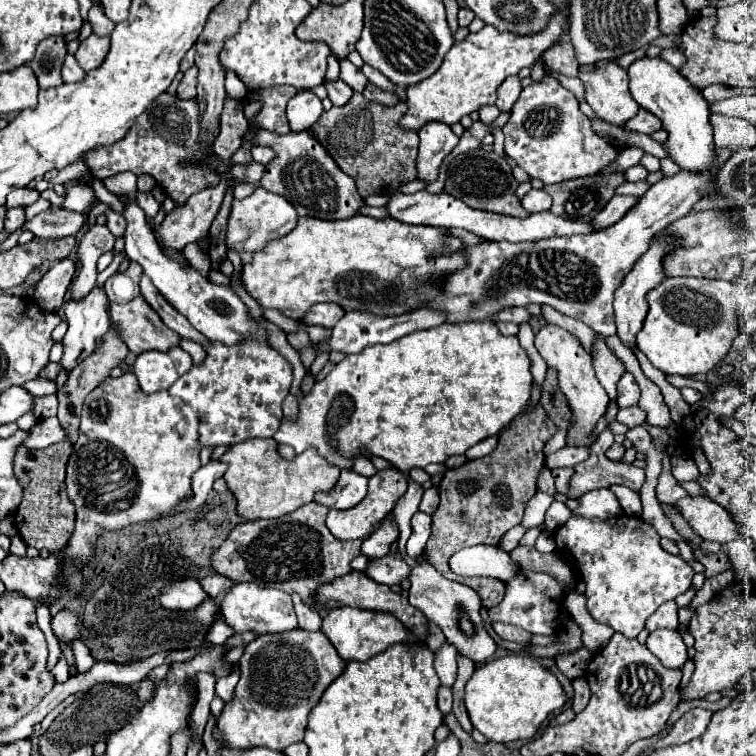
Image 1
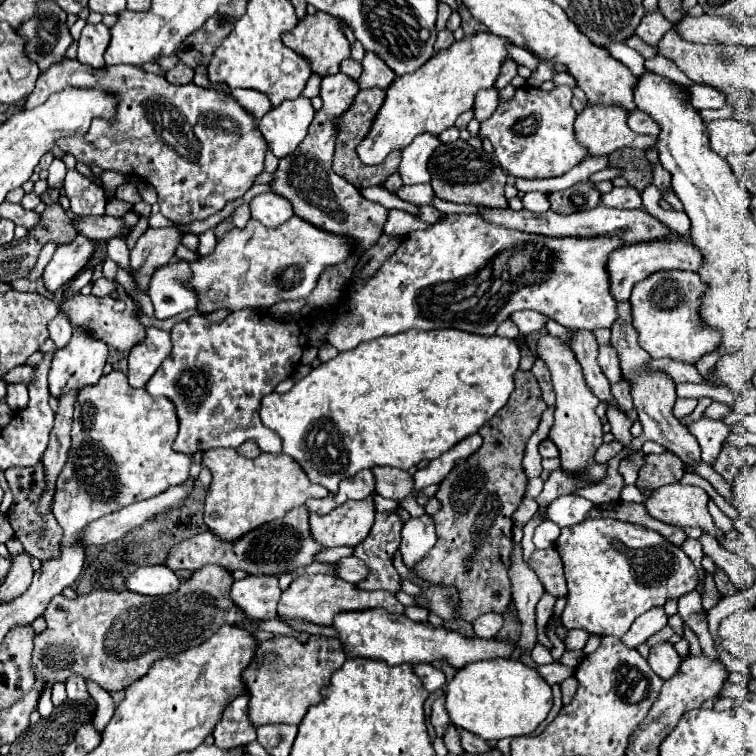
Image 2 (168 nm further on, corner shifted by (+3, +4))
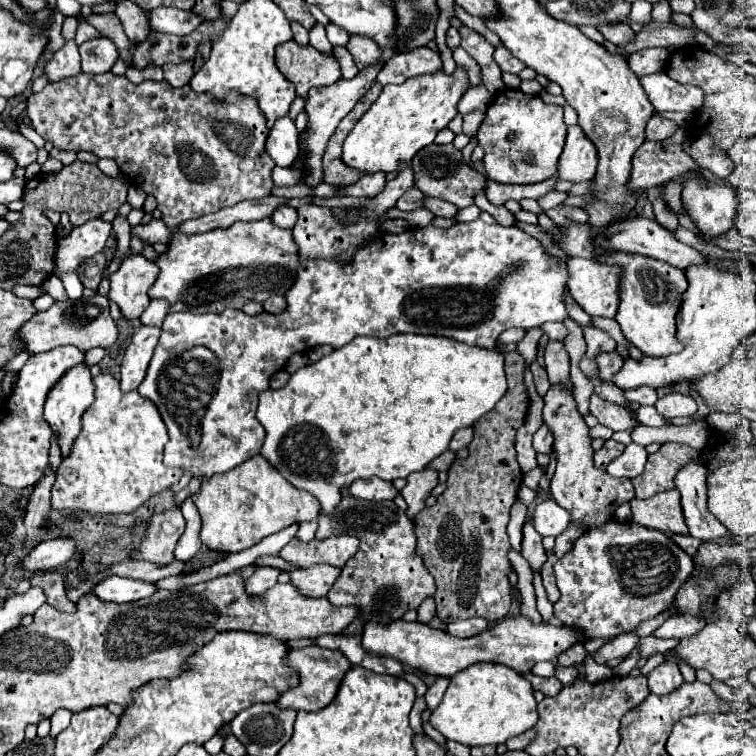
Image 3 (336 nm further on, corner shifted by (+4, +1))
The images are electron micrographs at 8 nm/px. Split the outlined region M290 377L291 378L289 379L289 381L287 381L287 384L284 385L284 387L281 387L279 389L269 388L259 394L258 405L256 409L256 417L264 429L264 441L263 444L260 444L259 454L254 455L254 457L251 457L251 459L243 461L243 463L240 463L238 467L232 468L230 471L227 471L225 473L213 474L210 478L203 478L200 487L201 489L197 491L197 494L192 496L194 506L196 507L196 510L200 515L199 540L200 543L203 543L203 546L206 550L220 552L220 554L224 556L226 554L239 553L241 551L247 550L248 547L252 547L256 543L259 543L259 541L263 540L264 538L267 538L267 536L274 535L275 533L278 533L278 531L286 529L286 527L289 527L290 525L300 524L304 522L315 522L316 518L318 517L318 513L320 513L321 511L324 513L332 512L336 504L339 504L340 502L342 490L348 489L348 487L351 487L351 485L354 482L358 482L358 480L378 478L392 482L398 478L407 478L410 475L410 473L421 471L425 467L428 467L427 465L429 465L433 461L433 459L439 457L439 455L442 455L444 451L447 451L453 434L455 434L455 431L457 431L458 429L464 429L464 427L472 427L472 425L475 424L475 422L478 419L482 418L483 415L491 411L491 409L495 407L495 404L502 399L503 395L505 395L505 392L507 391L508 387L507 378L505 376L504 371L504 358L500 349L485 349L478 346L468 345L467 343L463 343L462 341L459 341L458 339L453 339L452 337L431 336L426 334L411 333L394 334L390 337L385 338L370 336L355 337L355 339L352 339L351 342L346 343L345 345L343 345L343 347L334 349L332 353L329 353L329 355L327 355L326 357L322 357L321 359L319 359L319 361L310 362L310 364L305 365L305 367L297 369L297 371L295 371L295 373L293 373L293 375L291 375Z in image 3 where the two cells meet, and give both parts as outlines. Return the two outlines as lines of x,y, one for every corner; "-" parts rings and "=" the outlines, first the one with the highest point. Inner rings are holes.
394,334
390,337
359,336
346,343
343,347
334,349
319,361
310,362
297,369
284,387
269,388
259,394
256,417
264,429
264,441
260,444
259,454
268,464
272,465
283,478
297,489
308,491
318,499
320,510
330,513
340,502
342,490
348,489
354,482
362,479
378,478
394,481
407,478
410,473
421,471
428,467
433,459
442,455
449,448
449,443
458,429
472,427
475,422
491,411
507,391
507,378
504,371
504,358
500,349
485,349
468,345
452,337
431,336
426,334
=
254,455
225,473
203,478
200,488
192,496
200,515
200,543
206,550
224,556
247,550
290,525
315,522
321,512
314,495
293,487
261,455

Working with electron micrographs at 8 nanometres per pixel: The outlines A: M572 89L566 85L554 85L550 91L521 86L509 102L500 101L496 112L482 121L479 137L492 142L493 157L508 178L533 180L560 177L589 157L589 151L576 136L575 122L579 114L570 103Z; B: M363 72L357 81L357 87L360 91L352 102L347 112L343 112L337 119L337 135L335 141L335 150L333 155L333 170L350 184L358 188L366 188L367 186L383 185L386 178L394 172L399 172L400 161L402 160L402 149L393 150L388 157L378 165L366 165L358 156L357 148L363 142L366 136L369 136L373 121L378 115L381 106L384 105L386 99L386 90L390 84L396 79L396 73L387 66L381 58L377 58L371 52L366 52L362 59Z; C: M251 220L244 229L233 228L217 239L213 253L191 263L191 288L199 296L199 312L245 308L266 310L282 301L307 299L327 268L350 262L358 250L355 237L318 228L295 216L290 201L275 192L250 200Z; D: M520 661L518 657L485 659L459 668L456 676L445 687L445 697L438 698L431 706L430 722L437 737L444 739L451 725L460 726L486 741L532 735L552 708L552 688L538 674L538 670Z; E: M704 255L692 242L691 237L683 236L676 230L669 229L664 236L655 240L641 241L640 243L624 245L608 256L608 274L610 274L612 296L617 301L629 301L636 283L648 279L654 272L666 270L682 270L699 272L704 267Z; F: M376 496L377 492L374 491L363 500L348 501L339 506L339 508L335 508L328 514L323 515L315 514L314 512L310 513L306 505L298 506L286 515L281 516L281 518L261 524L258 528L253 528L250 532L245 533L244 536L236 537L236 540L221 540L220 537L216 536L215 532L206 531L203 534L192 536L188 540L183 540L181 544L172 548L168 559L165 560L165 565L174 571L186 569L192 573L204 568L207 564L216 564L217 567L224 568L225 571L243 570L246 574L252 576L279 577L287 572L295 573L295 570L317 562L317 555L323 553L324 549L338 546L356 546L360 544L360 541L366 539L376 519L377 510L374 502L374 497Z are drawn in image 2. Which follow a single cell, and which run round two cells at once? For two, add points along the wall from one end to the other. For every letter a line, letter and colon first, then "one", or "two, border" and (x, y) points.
A: one
B: two, border (360, 90), (378, 87), (385, 91)
C: two, border (294, 215), (275, 227), (269, 227), (256, 219), (251, 219)
D: two, border (445, 697), (445, 710), (452, 724)
E: one
F: two, border (311, 513), (308, 517), (311, 534), (325, 548)

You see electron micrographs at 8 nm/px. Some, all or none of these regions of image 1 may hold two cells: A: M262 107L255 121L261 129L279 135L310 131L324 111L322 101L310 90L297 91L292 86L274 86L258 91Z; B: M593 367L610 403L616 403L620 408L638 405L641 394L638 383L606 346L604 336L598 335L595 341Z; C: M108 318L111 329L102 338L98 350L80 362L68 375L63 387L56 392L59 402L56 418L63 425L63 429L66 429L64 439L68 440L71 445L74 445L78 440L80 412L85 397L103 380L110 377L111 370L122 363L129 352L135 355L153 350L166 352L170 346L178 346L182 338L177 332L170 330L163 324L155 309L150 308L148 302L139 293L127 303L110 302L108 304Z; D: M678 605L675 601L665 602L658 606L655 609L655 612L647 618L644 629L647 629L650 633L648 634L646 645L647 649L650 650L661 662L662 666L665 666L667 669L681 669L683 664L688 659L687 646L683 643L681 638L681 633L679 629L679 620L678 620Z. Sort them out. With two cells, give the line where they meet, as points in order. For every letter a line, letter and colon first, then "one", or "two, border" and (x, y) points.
A: two, border (297, 93), (288, 100), (284, 110), (286, 123), (290, 131)
B: two, border (626, 371), (616, 382), (616, 403)
C: two, border (111, 328), (117, 332), (129, 351)
D: two, border (677, 630), (659, 628), (650, 633)

